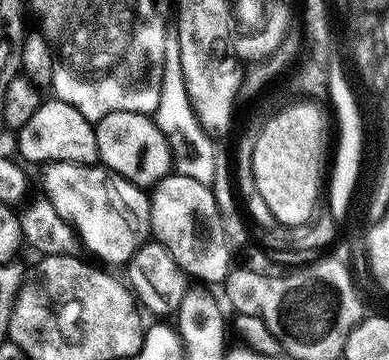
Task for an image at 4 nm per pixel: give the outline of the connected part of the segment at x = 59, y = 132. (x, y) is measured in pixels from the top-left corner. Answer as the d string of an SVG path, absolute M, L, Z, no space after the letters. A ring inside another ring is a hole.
M57 97L51 100L40 102L37 113L29 117L29 121L21 128L18 128L19 151L31 163L46 165L48 163L99 163L99 150L97 149L97 137L91 122L73 105L61 101Z

